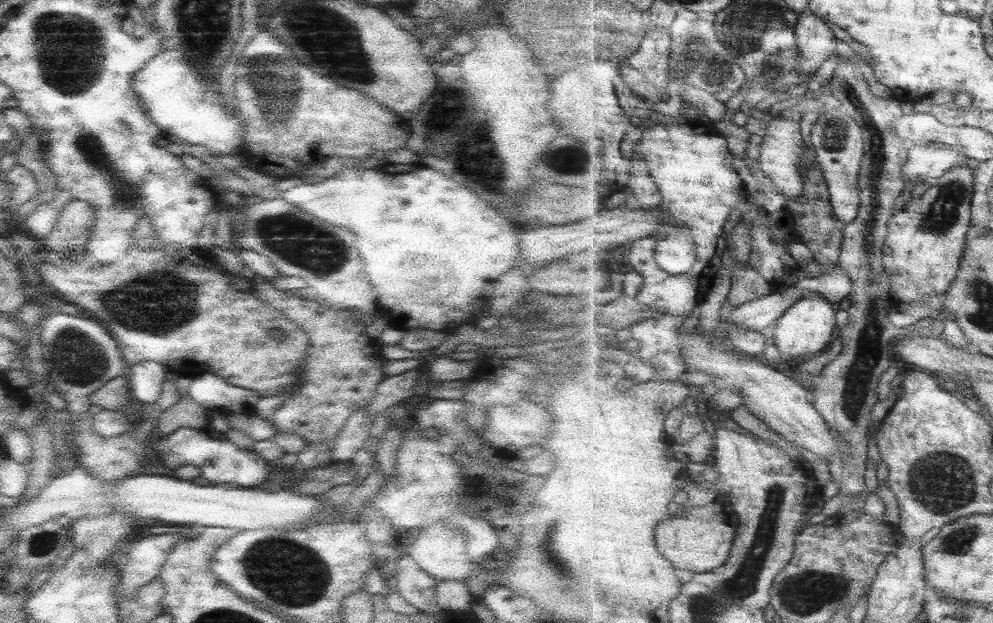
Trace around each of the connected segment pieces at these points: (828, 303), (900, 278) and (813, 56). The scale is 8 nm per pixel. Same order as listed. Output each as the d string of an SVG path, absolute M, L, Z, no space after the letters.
M820 294L805 295L787 313L778 320L773 328L775 344L784 360L784 365L805 356L822 354L828 350L839 329L836 322L839 306L827 296Z
M957 166L933 181L922 198L910 201L889 222L884 261L891 276L890 291L895 294L896 303L922 302L949 291L967 249L968 232L974 227L975 192L975 169Z
M810 7L800 15L797 35L803 60L801 71L805 78L801 82L808 82L826 60L837 55L838 36L834 34L826 19L818 16Z

